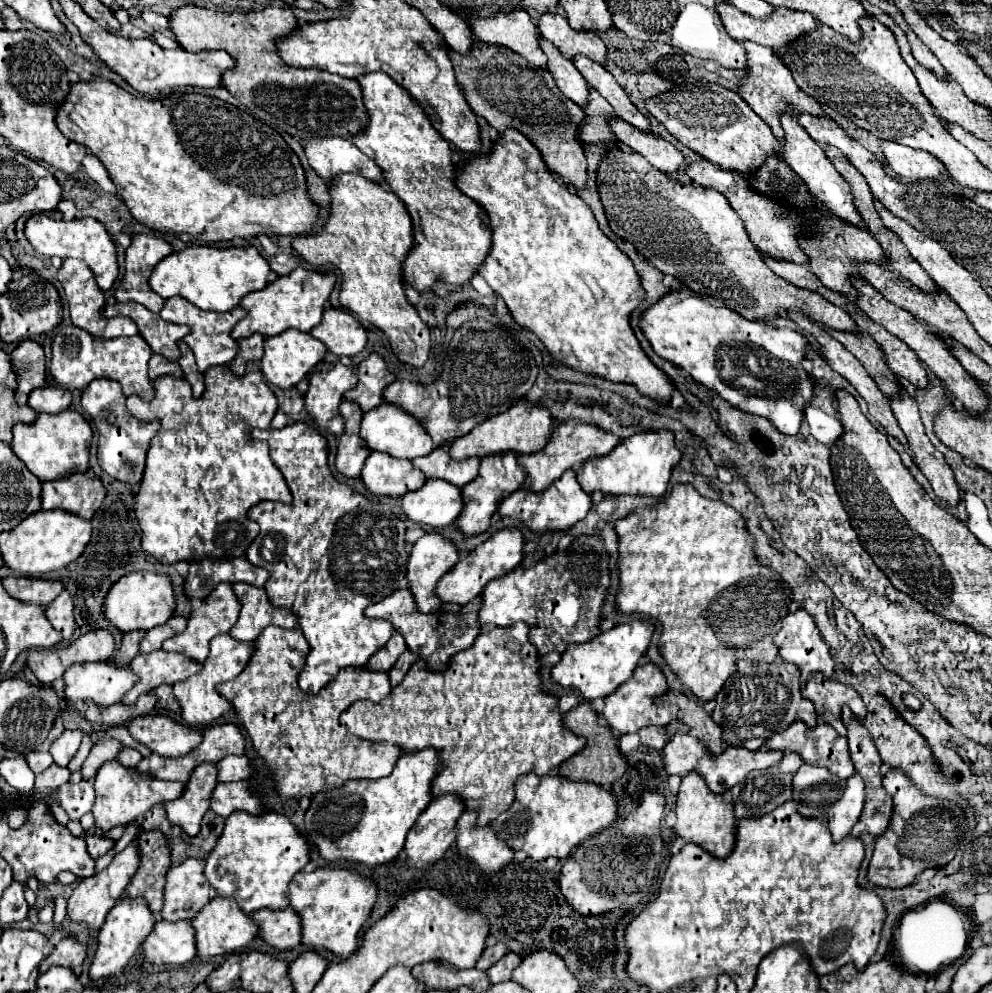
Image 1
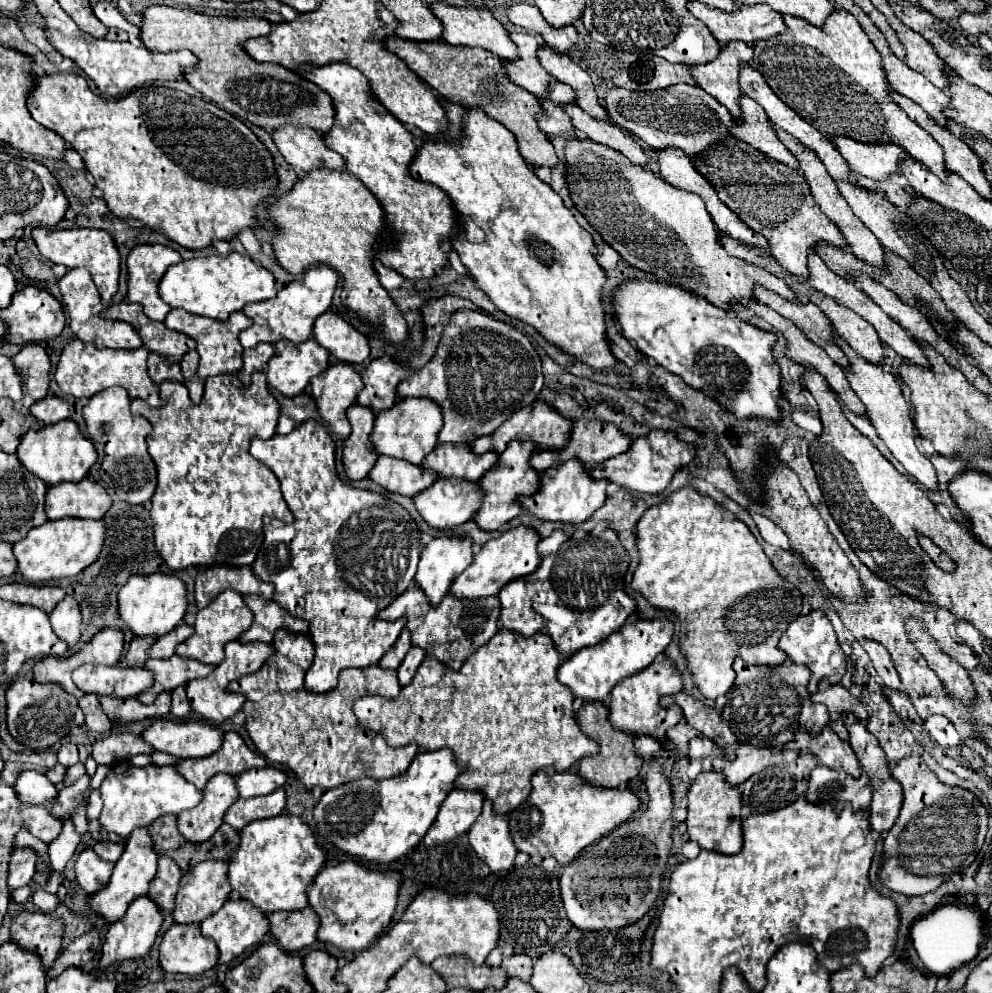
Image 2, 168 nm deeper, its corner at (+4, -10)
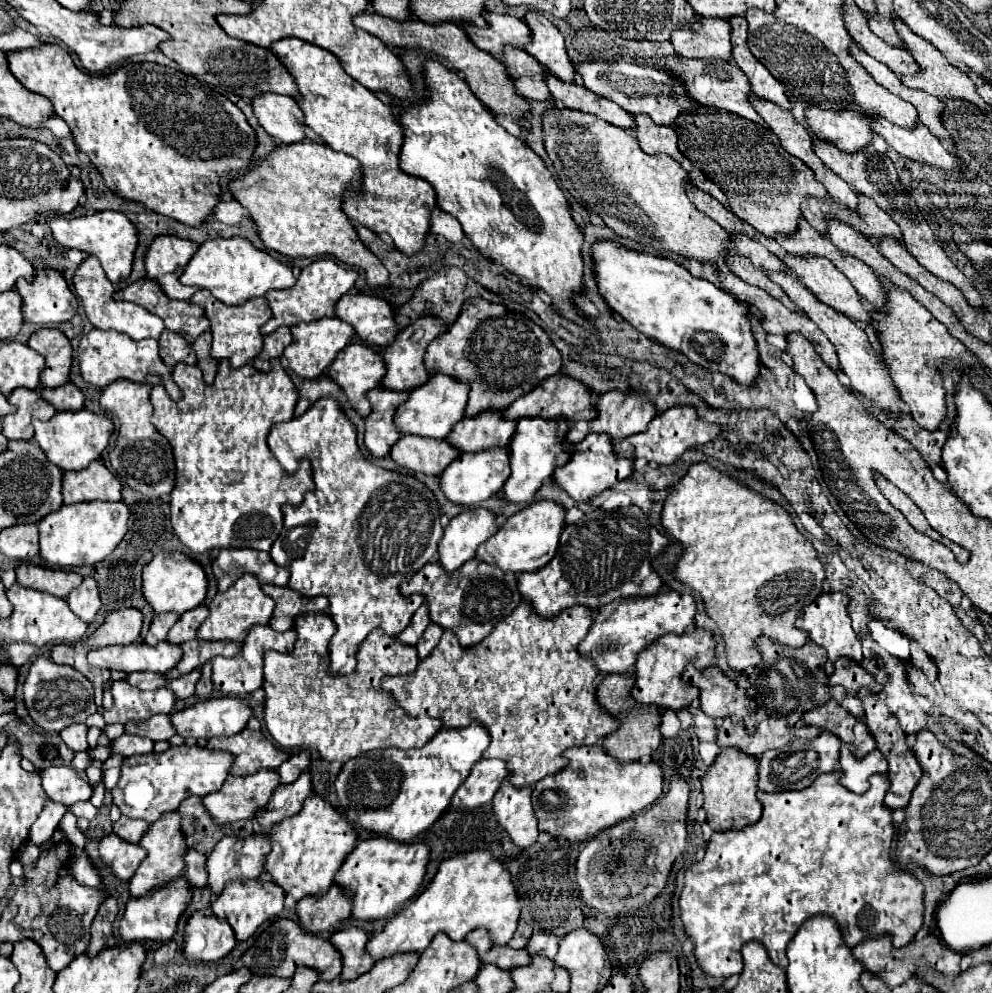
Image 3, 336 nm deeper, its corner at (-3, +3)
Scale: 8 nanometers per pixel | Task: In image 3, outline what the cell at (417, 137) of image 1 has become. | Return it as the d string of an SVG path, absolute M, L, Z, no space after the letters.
M281 39L271 51L297 79L301 93L299 105L305 113L305 123L321 135L331 149L361 161L363 189L359 193L347 191L343 203L347 217L377 235L387 233L401 253L419 253L425 247L425 237L431 229L431 211L437 207L437 197L431 183L413 177L399 167L399 153L405 139L399 117L393 115L391 107L379 101L375 93L347 75L341 59L331 51L301 39Z

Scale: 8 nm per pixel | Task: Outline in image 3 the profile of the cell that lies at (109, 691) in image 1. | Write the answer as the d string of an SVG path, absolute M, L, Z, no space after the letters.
M167 641L151 647L145 643L131 645L113 645L91 649L87 655L87 663L93 667L109 669L109 671L151 671L151 673L167 673L171 671L181 657L179 645L171 645Z

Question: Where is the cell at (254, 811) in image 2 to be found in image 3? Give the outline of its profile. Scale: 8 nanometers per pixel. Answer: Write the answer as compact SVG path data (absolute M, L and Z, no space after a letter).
M301 773L299 779L295 783L289 785L279 785L269 803L261 809L257 809L255 819L263 825L263 827L271 827L275 821L281 821L283 817L291 817L295 815L301 807L303 801L311 795L311 777L309 773Z

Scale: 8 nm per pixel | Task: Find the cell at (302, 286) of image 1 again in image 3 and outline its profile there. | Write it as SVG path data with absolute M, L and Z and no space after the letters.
M317 259L311 265L307 265L297 283L291 289L283 289L283 291L271 291L265 295L267 305L271 309L271 319L261 327L261 333L273 333L277 327L281 325L297 325L301 321L311 323L311 321L319 321L325 317L335 317L333 313L333 305L339 297L343 297L355 283L357 273L353 269L343 269L341 265L337 265L333 259Z

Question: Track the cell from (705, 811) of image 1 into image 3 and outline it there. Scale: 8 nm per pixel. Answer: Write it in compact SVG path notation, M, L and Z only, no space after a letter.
M723 749L715 763L707 769L701 779L703 785L703 809L707 813L707 823L713 831L731 831L753 825L761 817L761 803L757 801L757 761L741 753L739 749Z

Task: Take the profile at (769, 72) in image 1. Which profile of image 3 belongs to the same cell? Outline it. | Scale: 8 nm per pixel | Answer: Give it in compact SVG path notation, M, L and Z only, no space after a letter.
M699 19L699 29L677 29L671 35L677 55L687 59L721 59L733 61L731 51L731 25L727 21Z

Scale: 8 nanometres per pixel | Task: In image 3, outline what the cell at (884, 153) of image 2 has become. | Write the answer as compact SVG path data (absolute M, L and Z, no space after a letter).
M811 107L807 109L807 119L811 131L819 139L833 143L845 153L859 153L873 139L873 129L871 129L873 117L859 117L859 113L847 113L847 111L835 113Z

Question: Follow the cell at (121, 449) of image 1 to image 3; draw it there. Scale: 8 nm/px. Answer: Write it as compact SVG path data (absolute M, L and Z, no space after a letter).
M115 381L107 389L101 391L99 405L103 411L109 411L115 423L119 425L117 443L109 453L109 461L113 465L115 475L139 493L147 493L147 497L169 495L175 485L175 463L173 453L169 449L169 441L159 433L151 423L153 405L149 403L149 391L153 385L149 383L135 383L135 381Z

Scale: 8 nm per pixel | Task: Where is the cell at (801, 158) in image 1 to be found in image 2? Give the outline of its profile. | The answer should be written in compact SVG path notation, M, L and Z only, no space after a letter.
M740 96L740 108L742 108L744 118L736 120L736 126L732 126L730 134L734 138L740 138L742 142L748 142L750 146L764 152L766 156L798 170L796 158L776 138L772 124L768 122L768 116L764 114L762 106L758 102L752 102L752 98L748 98L748 96Z

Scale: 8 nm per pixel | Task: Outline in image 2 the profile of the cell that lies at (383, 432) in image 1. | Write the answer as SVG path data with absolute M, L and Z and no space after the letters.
M404 398L396 402L390 410L382 410L376 416L372 444L380 454L420 464L426 458L426 454L434 450L440 426L442 426L442 414L436 402L428 402L428 398Z

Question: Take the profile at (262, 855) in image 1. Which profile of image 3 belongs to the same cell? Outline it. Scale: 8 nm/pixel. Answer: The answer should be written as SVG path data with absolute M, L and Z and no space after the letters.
M307 797L303 809L293 817L275 823L269 831L271 851L263 869L273 877L285 895L299 901L305 895L323 895L333 885L333 873L339 871L345 855L355 847L353 827L321 797Z

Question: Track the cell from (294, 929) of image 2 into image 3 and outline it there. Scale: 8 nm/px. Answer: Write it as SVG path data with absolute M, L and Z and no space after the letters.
M331 885L325 895L311 895L297 901L295 911L299 925L307 933L315 935L349 919L351 901L343 891L337 889L337 885Z

